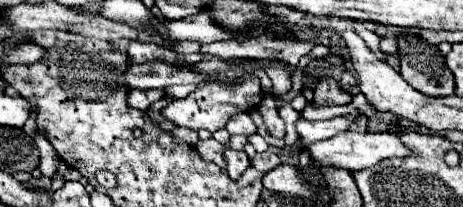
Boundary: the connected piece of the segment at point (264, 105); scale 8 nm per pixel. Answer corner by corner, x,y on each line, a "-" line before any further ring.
266,95
264,99
262,99
262,103
260,103
260,113
262,113
262,117
264,117
264,123
266,123
266,129
268,129
268,133
272,135
272,137
284,137
286,135
286,127
284,127
284,121
282,121
282,117
278,115
278,109
276,109
276,105
274,105
274,97
272,95

